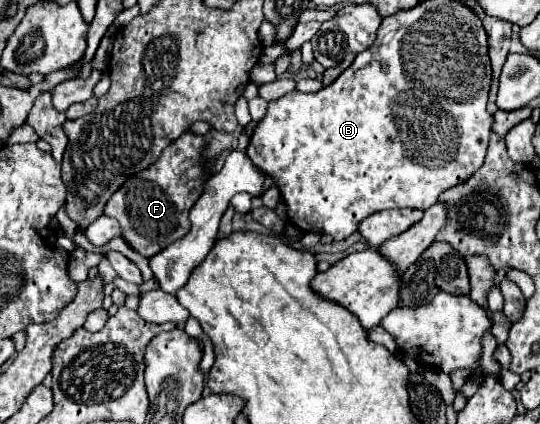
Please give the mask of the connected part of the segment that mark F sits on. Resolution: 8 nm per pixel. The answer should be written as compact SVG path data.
M181 135L169 147L165 147L155 165L141 171L141 181L125 181L107 201L105 215L119 221L123 239L143 257L153 257L191 229L191 223L187 219L189 209L203 193L203 185L209 179L209 173L205 173L201 165L203 145L205 141L201 135Z

